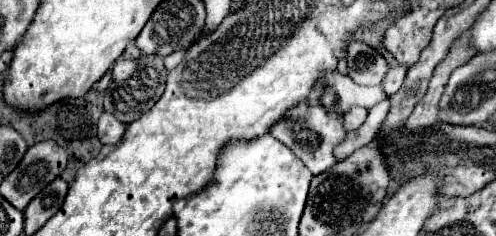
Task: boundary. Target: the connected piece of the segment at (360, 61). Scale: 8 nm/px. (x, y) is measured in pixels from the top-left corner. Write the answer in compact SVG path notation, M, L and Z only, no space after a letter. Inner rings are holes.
M352 41L348 45L348 75L358 85L380 85L388 73L388 61L370 45Z

